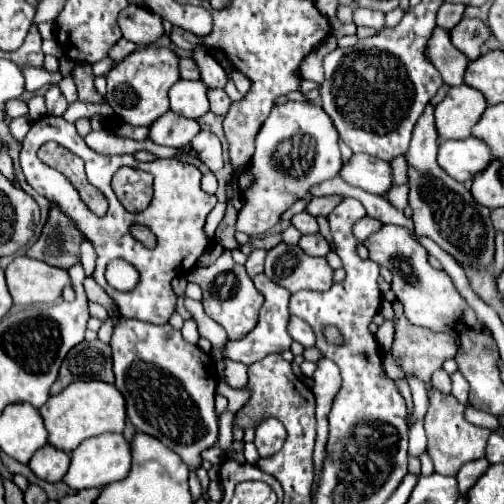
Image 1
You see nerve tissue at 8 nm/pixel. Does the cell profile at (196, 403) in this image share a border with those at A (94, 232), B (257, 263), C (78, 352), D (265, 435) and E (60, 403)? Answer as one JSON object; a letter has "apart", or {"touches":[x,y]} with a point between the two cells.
{"A":{"touches":[143,320]},"B":"apart","C":{"touches":[112,362]},"D":"apart","E":{"touches":[123,397]}}

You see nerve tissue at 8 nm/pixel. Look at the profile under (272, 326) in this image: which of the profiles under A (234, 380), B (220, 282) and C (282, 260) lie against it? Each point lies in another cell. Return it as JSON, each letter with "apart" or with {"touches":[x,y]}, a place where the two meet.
{"A":{"touches":[236,361]},"B":{"touches":[258,313]},"C":{"touches":[276,283]}}

